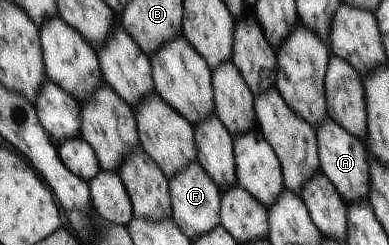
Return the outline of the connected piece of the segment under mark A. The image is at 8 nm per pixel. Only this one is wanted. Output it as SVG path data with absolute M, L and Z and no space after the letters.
M330 115L319 124L317 129L321 171L331 180L346 202L361 202L367 199L370 203L371 165L368 162L368 151L361 139L349 133Z

